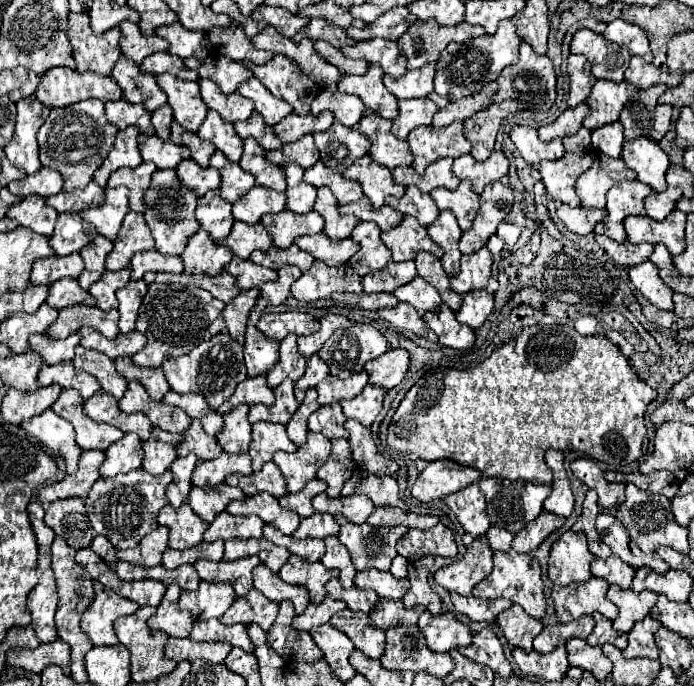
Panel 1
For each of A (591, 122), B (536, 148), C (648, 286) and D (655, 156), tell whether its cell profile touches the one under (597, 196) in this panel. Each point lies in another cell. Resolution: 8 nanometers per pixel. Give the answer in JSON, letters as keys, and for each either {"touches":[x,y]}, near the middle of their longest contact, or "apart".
{"A":"apart","B":"apart","C":"apart","D":{"touches":[629,167]}}

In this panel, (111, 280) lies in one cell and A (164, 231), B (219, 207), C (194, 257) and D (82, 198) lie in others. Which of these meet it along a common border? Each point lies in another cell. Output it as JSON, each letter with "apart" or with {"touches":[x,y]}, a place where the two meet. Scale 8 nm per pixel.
{"A":"apart","B":"apart","C":"apart","D":"apart"}

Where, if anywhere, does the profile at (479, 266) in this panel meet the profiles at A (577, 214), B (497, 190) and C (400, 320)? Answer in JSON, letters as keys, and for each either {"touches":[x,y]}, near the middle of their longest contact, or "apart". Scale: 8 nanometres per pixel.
{"A":"apart","B":{"touches":[474,251]},"C":"apart"}

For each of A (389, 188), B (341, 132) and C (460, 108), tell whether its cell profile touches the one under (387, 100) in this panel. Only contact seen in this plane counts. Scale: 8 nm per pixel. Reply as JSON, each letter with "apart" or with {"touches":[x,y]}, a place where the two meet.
{"A":"apart","B":"apart","C":"apart"}

